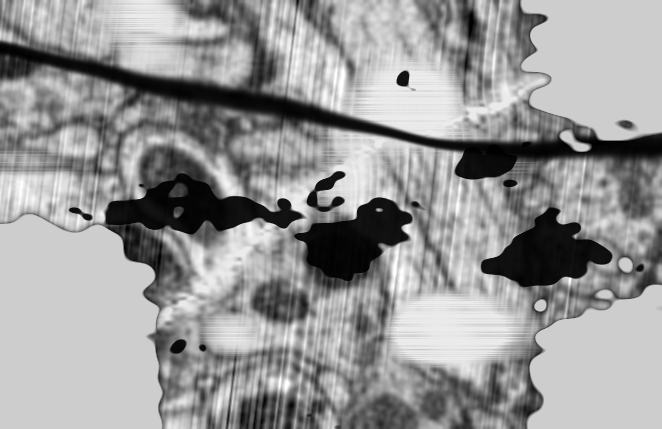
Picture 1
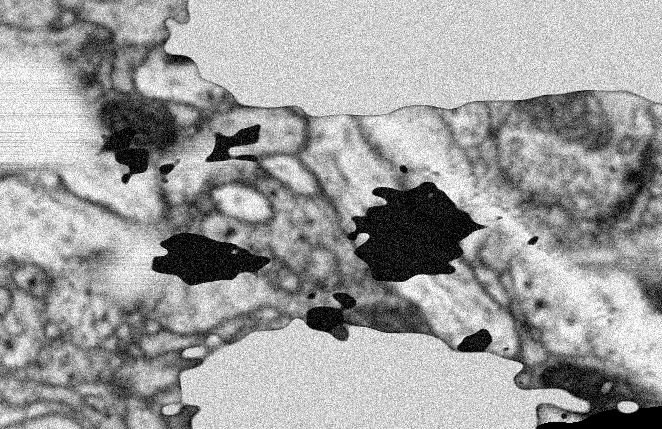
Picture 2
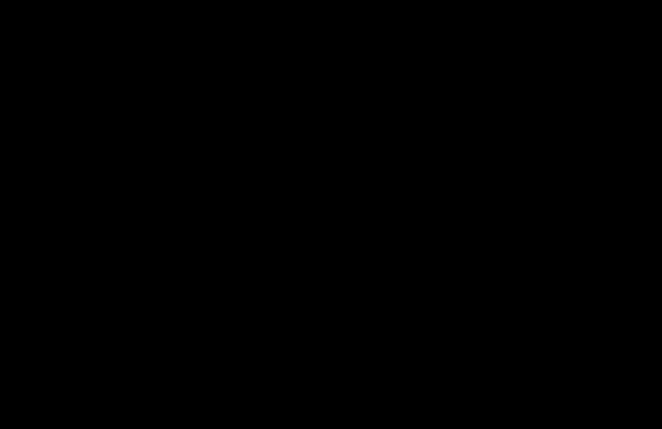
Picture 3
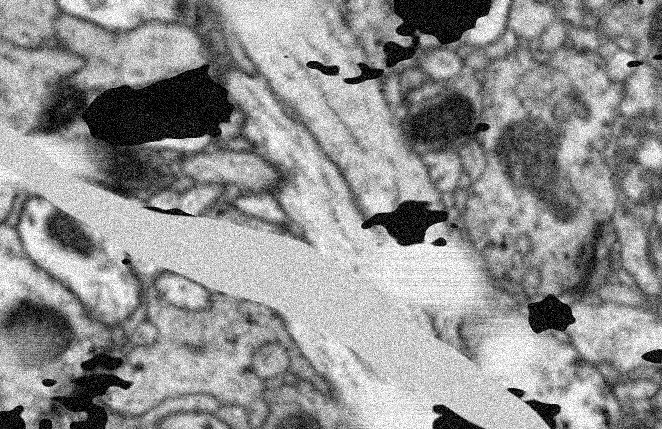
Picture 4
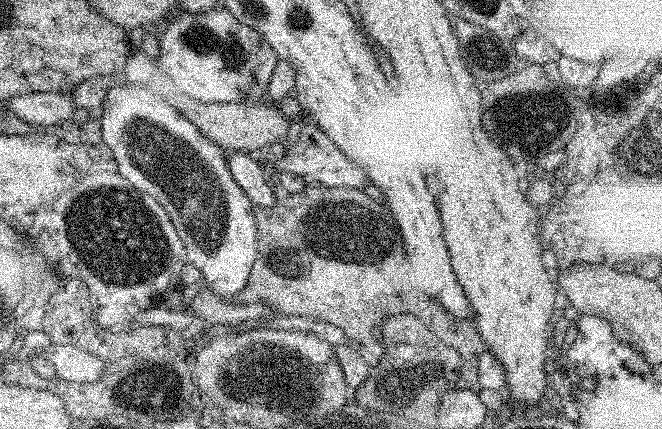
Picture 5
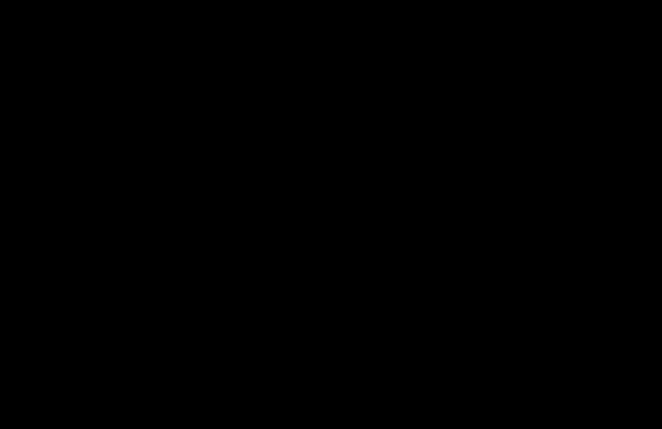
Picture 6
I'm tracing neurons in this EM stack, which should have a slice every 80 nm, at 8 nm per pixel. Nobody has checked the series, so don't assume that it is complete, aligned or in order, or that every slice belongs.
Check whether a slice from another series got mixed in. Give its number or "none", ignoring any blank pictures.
none

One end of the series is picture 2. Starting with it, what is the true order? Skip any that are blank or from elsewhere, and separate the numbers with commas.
2, 4, 1, 5

